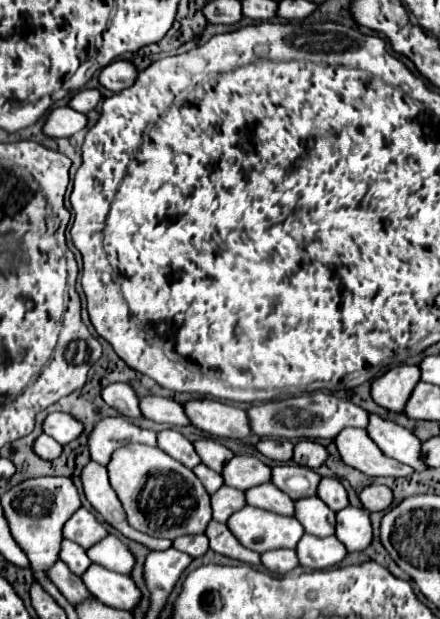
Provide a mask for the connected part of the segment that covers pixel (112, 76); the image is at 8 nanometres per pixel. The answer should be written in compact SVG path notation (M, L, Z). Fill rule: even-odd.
M114 61L114 63L110 63L108 67L102 69L100 83L106 89L118 93L118 91L130 87L136 81L136 77L138 77L138 67L134 63L130 63L130 61Z

